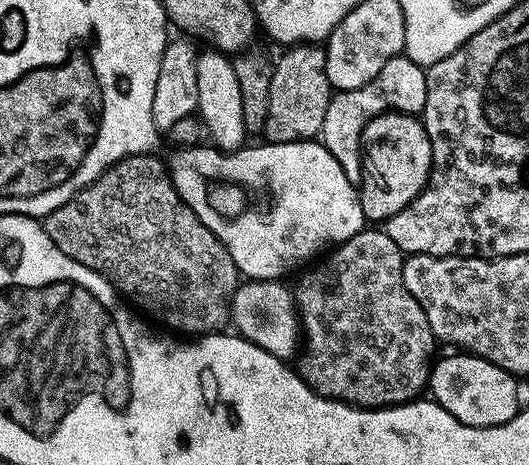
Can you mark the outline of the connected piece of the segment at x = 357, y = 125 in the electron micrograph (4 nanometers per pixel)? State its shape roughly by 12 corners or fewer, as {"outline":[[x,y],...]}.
{"outline":[[401,54],[366,86],[337,91],[320,136],[359,185],[364,127],[423,113],[426,72]]}

